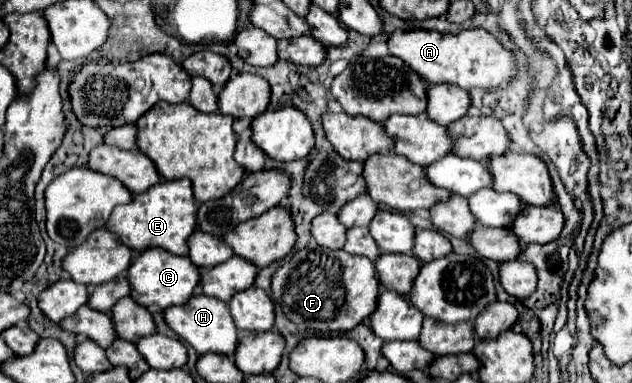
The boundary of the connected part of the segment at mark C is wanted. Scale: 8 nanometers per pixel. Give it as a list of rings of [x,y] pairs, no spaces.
[[[156,247],[136,255],[132,259],[128,275],[132,285],[132,299],[144,307],[158,305],[160,309],[168,309],[174,305],[184,305],[184,301],[188,301],[194,295],[196,287],[200,285],[200,267],[192,265],[190,257],[164,253],[164,249]]]

